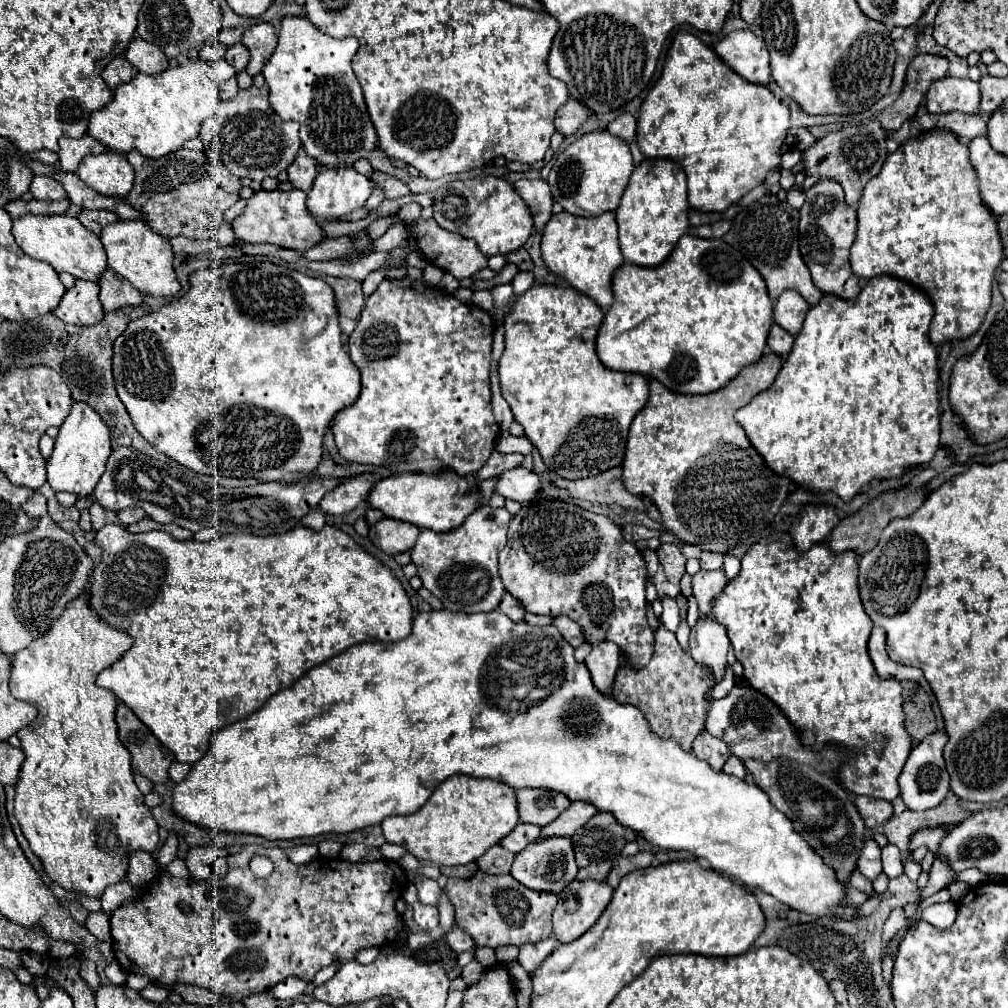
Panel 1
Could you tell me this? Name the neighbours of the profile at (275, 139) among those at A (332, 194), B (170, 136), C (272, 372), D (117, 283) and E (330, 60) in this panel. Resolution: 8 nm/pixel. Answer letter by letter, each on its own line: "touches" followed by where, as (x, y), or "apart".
A: apart
B: touches (200, 125)
C: apart
D: apart
E: touches (282, 118)

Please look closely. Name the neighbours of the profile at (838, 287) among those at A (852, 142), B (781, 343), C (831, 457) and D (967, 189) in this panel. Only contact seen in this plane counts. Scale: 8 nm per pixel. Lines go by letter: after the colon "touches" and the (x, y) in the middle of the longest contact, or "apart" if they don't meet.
A: touches (842, 189)
B: apart
C: touches (843, 297)
D: touches (852, 244)

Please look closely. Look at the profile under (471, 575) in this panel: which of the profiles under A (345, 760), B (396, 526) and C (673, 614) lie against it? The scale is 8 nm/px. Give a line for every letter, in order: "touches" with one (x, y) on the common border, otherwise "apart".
A: touches (468, 613)
B: touches (416, 540)
C: apart

